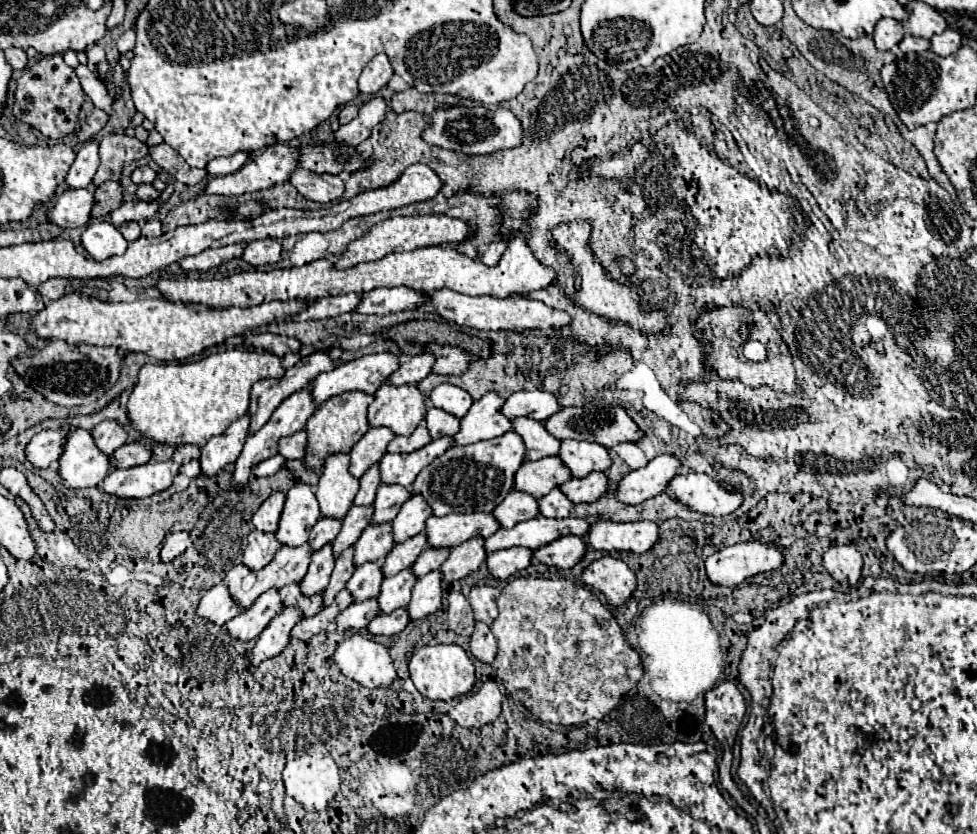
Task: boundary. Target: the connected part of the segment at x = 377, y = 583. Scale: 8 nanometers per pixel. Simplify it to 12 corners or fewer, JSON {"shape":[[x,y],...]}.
{"shape":[[376,562],[356,568],[346,588],[358,600],[378,596],[382,566]]}

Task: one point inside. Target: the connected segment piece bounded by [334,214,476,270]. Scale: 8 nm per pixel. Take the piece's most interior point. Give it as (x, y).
(403, 233)

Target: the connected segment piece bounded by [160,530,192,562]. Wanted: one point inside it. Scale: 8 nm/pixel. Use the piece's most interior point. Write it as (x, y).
(177, 542)

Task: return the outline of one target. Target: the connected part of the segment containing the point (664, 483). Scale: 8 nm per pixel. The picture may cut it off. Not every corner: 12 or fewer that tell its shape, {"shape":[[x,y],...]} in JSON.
{"shape":[[660,454],[622,478],[618,500],[640,504],[668,490],[682,462]]}

